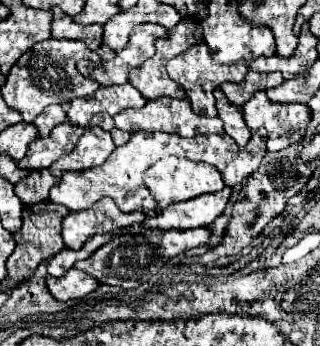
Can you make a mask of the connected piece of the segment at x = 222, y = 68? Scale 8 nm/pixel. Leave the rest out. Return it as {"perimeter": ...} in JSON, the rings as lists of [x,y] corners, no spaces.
{"perimeter":[[[199,43],[195,47],[191,47],[189,51],[181,53],[179,57],[171,59],[167,63],[167,73],[173,81],[177,81],[183,89],[185,89],[185,95],[193,107],[193,111],[197,115],[205,115],[205,117],[215,117],[217,115],[217,109],[215,109],[215,97],[213,97],[213,91],[223,85],[225,81],[233,81],[233,83],[241,83],[247,75],[247,65],[245,63],[231,63],[231,65],[217,65],[211,61],[211,55],[209,55],[209,49],[207,45]]]}

